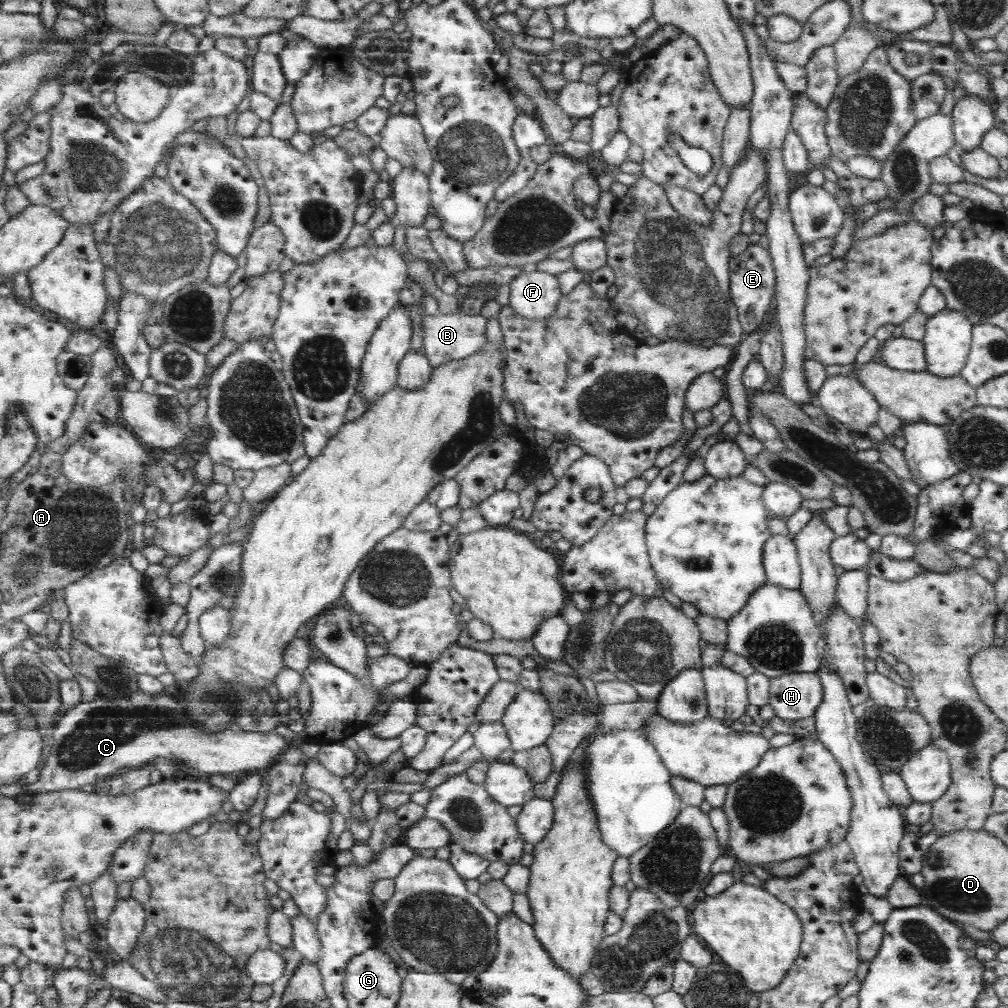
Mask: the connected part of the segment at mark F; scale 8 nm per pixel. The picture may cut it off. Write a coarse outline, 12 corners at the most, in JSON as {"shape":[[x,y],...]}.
{"shape":[[526,269],[510,304],[531,320],[552,319],[564,299],[558,275]]}

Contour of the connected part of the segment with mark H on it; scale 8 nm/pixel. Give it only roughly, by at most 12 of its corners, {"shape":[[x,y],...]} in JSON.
{"shape":[[815,672],[770,679],[769,704],[784,720],[815,716],[823,686]]}

